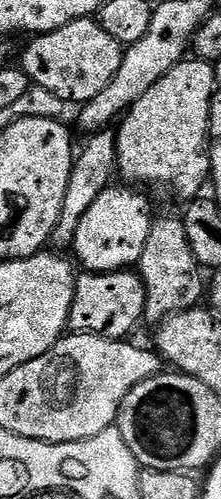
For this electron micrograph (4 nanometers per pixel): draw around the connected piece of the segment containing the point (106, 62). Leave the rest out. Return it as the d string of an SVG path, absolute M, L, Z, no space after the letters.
M96 18L75 20L53 32L33 35L29 40L32 41L25 46L24 53L18 60L18 67L32 79L35 87L50 90L50 94L60 96L72 106L83 106L100 91L106 90L106 86L110 86L111 80L114 79L114 74L118 74L118 66L122 66L125 45L119 44L111 34L106 34L106 30L102 30L99 19Z

